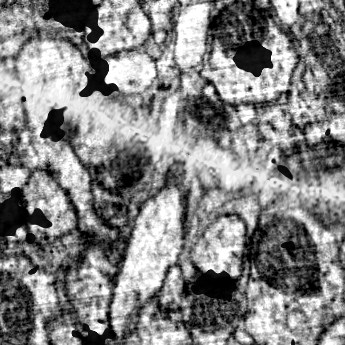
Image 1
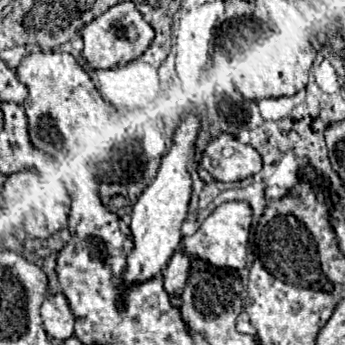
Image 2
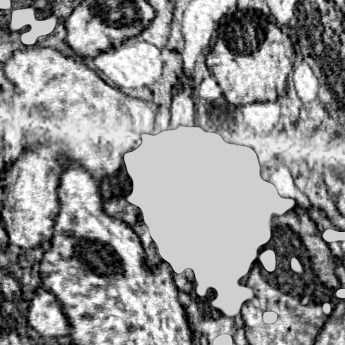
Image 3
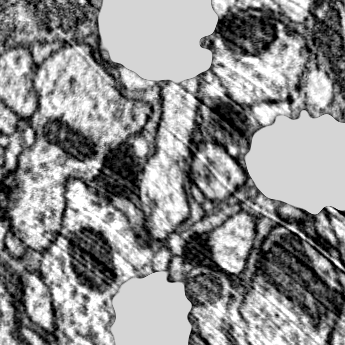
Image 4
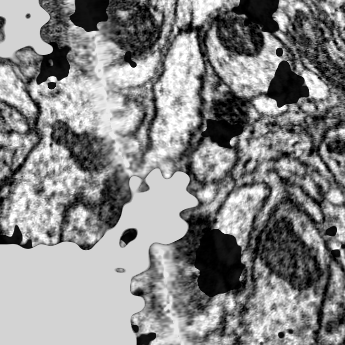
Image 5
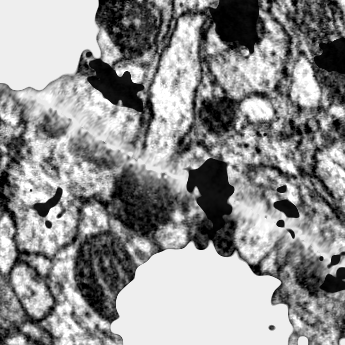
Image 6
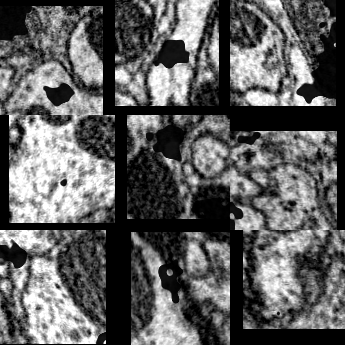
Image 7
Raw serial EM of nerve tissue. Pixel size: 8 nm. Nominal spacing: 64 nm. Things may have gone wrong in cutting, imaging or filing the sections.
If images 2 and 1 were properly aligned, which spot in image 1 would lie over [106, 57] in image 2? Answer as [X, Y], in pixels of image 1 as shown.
[105, 47]

